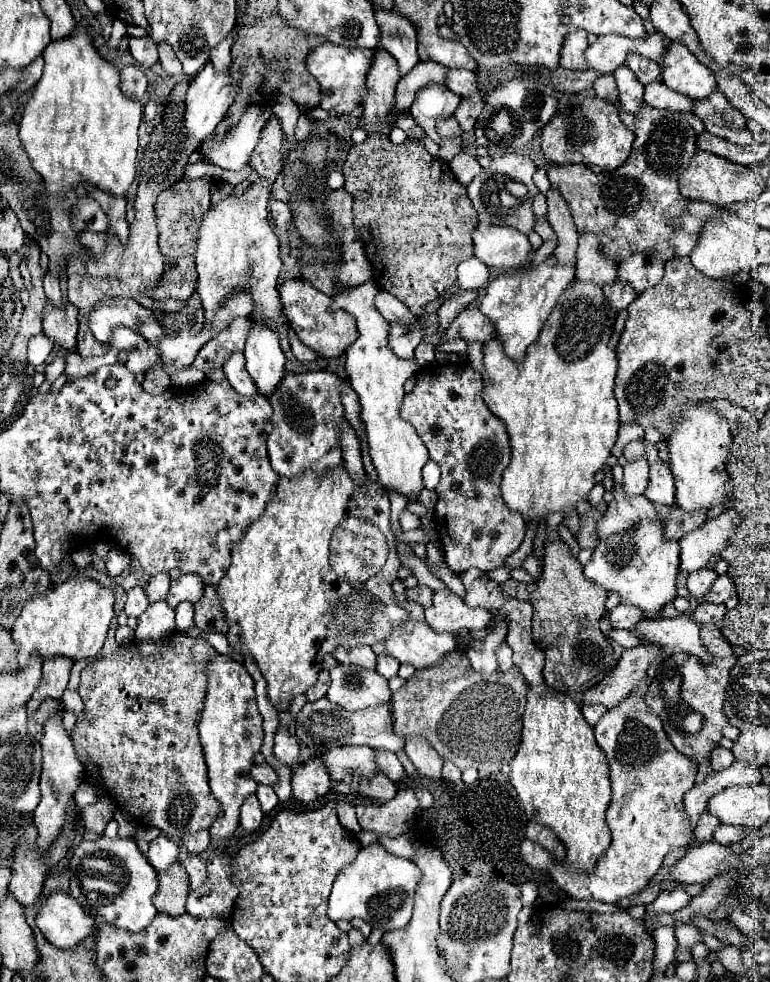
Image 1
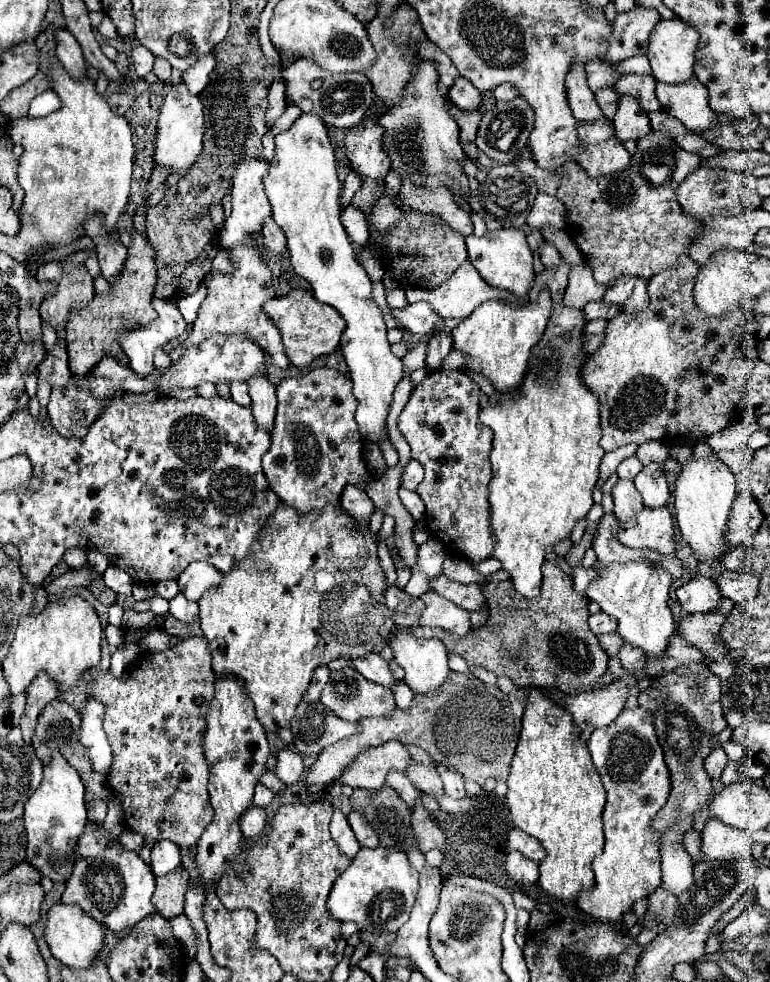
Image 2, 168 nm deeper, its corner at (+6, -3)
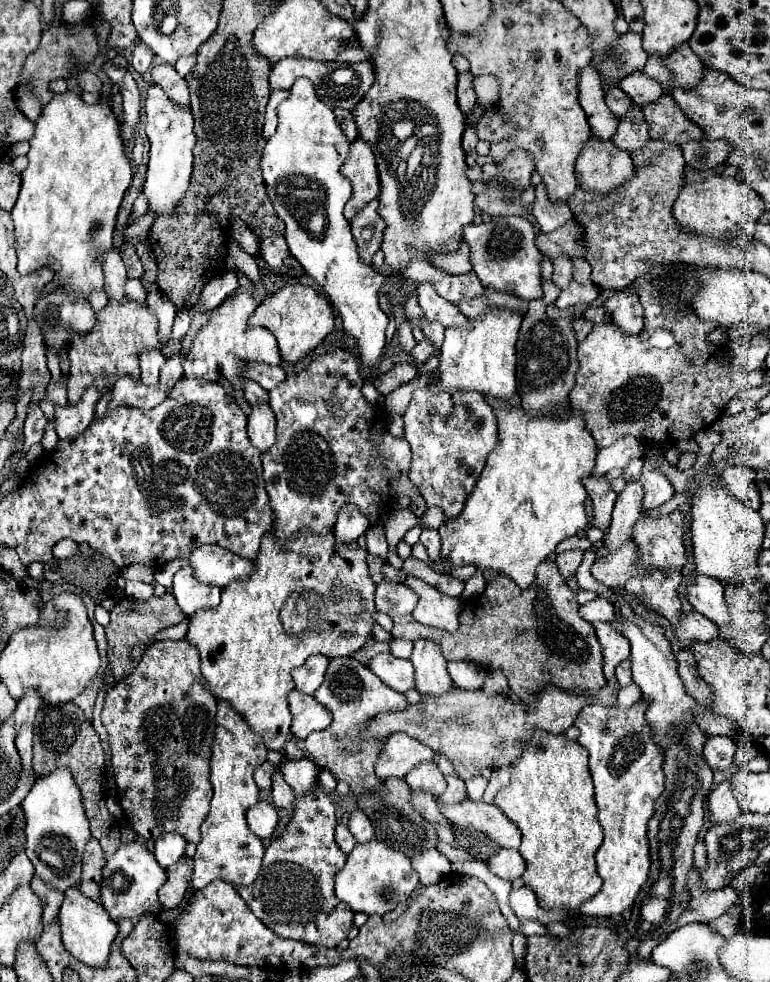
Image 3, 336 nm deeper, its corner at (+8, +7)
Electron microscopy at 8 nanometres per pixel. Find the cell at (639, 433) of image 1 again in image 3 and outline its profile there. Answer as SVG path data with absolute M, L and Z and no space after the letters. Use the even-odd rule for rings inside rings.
M620 438L612 446L598 450L594 474L602 476L614 468L624 468L628 466L630 460L642 458L642 456L644 456L642 442L636 442L636 438Z

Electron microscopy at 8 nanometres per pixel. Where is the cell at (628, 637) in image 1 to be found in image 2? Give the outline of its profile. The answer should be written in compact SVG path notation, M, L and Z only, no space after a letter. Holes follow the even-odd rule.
M624 642L618 650L618 658L628 674L634 674L636 680L642 678L642 664L644 664L644 652L640 648L634 648L632 644Z

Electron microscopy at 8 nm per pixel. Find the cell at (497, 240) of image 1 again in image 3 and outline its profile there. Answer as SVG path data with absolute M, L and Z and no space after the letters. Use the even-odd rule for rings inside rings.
M500 216L490 222L464 226L464 240L470 246L470 264L476 270L480 282L498 292L514 294L522 300L534 300L542 296L540 288L540 262L542 254L536 248L534 226L522 216Z

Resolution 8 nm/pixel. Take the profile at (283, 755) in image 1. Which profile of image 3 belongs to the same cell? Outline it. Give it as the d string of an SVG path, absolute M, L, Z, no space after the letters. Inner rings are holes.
M302 758L298 762L284 760L280 770L284 774L284 780L294 790L294 794L298 794L296 798L302 798L300 794L306 794L306 792L312 792L314 790L318 772L316 772L316 764L310 758Z

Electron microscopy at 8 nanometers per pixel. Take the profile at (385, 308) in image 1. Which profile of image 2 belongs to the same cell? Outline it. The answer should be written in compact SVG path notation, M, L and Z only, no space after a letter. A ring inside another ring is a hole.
M408 304L406 308L390 308L390 316L412 334L428 334L436 330L444 320L434 314L434 310L428 304Z

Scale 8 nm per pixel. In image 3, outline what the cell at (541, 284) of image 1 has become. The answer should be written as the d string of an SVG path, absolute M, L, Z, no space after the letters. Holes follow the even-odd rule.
M492 310L492 314L484 314L484 318L472 318L468 326L448 328L444 344L440 348L440 364L436 376L430 376L432 392L480 392L492 398L510 400L516 396L516 340L520 330L520 314L512 314L510 310Z

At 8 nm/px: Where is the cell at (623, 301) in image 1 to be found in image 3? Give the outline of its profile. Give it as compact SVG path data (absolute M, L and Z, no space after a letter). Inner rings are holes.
M588 306L582 312L582 318L594 322L594 324L604 324L606 322L606 310L602 306Z

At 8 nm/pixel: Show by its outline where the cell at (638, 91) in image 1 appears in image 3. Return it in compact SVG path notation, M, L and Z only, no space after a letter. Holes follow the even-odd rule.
M634 104L632 114L628 114L628 118L622 118L618 124L618 130L612 138L612 142L626 152L636 152L640 148L646 146L646 142L650 140L648 136L648 126L644 122L644 114L642 108Z

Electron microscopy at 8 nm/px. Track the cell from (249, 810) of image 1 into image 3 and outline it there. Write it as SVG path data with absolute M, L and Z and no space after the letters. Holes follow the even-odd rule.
M262 800L262 802L258 802L256 806L252 806L252 808L248 810L246 818L248 818L250 830L252 830L258 838L266 840L266 838L272 836L276 824L278 824L278 810L276 810L270 802Z

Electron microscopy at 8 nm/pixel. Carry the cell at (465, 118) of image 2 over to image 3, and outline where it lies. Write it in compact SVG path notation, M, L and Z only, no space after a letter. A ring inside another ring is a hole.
M468 126L466 132L464 132L464 138L462 138L462 148L466 152L466 164L468 166L474 166L476 164L476 144L478 144L478 138L476 138L476 130L474 126Z

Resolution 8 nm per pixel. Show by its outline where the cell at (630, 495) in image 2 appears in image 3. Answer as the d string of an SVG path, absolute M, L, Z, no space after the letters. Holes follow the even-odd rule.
M630 480L626 490L618 494L618 500L612 510L612 522L604 536L604 546L596 550L596 560L606 558L632 538L632 528L642 514L642 494L644 488L638 480Z

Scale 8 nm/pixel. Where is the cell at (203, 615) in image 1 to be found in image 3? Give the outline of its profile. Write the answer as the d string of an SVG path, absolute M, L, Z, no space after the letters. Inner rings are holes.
M166 592L164 596L152 596L148 600L134 600L134 598L122 598L110 612L110 624L106 626L106 638L108 638L108 660L110 660L110 672L116 682L122 682L128 676L130 670L130 650L134 646L150 646L154 636L168 626L180 624L184 620L184 612L178 608L176 598Z

